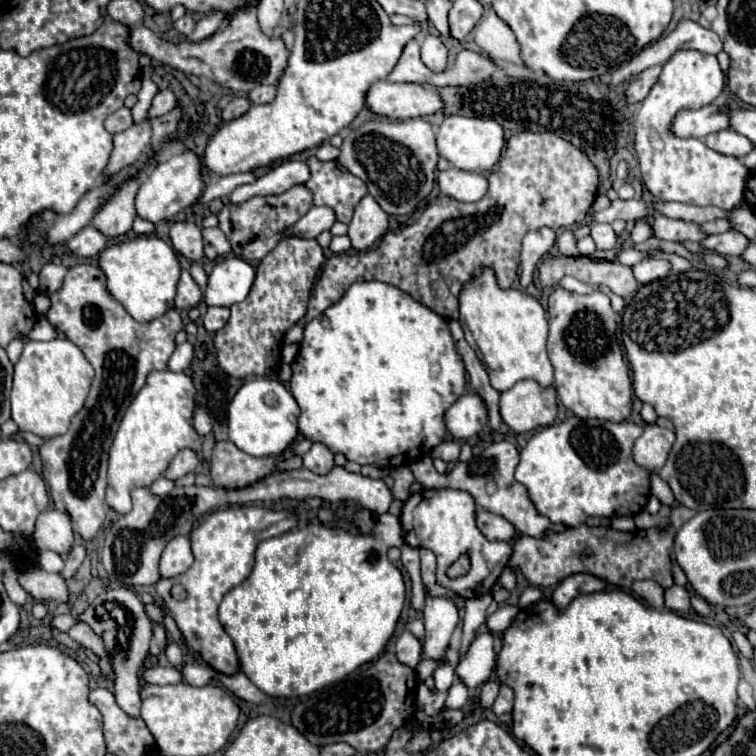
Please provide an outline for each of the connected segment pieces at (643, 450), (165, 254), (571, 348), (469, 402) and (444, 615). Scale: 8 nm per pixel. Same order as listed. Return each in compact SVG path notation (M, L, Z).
M646 425L644 433L634 443L634 461L640 467L658 471L666 463L672 443L674 443L674 431L658 425Z
M138 235L130 241L114 243L100 253L100 269L106 273L110 293L124 305L134 321L148 323L174 307L180 263L172 247L162 239Z
M556 287L548 297L548 357L554 367L554 385L562 405L582 419L604 419L626 423L632 413L634 387L630 369L622 355L622 343L616 337L616 313L610 297L602 291L578 295Z
M466 393L450 411L446 411L446 427L456 439L470 439L488 425L488 409L480 395Z
M426 593L424 603L424 655L440 659L447 652L450 637L458 625L458 609L446 597L432 597Z

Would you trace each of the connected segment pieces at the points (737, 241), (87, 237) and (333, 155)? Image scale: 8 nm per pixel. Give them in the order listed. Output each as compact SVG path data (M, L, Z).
M726 231L722 235L708 235L700 245L706 251L716 251L720 255L740 255L748 247L748 239L738 235L738 231Z
M92 225L84 227L78 235L74 235L66 243L66 247L78 257L96 257L106 245L108 245L108 239L100 231L94 231Z
M324 141L318 147L318 151L316 151L316 159L320 159L320 161L334 161L334 159L338 159L338 149L332 147L330 141Z

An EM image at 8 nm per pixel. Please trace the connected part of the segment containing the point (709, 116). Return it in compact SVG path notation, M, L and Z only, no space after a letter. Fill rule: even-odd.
M714 103L700 109L680 109L670 125L670 131L674 135L696 139L704 139L706 135L722 129L728 129L728 119L718 111Z

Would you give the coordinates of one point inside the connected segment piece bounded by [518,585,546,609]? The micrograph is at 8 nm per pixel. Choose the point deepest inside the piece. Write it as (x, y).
(531, 594)

